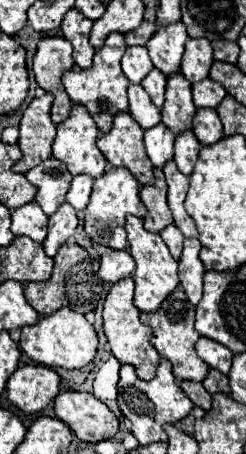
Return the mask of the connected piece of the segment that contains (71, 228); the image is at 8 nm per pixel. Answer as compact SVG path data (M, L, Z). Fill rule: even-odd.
M67 202L61 204L59 210L49 218L49 234L47 234L45 242L43 242L45 254L53 258L57 254L59 246L65 244L73 236L77 224L79 224L77 212Z

